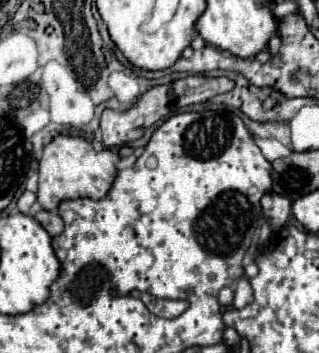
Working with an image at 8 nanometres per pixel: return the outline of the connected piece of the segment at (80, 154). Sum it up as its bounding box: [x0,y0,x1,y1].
[36,134,120,212]

